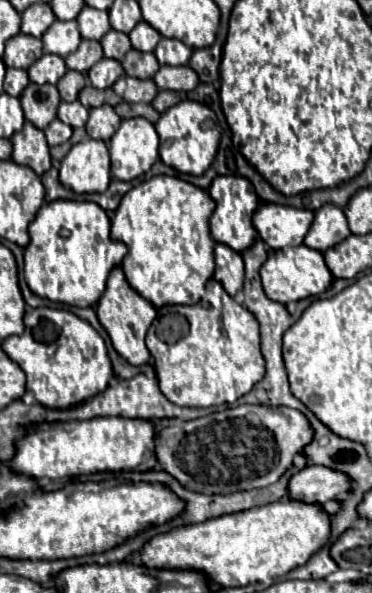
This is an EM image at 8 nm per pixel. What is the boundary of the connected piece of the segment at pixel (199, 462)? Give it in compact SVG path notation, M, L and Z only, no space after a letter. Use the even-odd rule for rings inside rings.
M238 405L194 421L158 419L156 459L182 487L204 495L230 495L276 483L292 465L292 457L314 437L308 419L290 407Z

